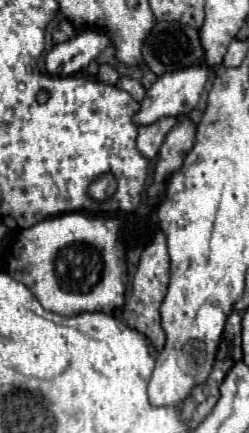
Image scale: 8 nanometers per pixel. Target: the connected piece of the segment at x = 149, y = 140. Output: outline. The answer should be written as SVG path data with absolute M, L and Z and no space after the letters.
M163 117L153 125L147 127L139 127L139 135L137 135L137 149L141 151L141 155L149 161L153 161L159 153L159 147L165 139L165 135L171 131L171 127L175 125L175 117Z

